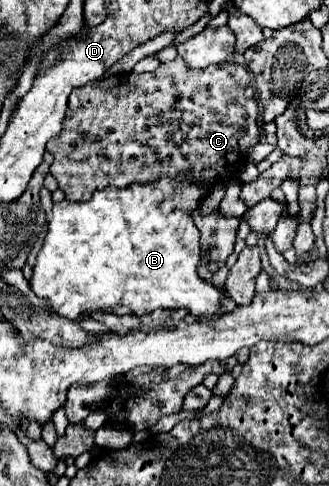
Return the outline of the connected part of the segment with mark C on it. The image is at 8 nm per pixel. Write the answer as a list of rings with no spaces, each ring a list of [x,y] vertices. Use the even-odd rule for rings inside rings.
[[[177,55],[177,59],[161,63],[153,73],[119,73],[73,91],[61,135],[53,137],[47,147],[55,155],[51,173],[67,201],[89,201],[95,191],[109,185],[129,187],[131,183],[153,183],[159,175],[195,171],[195,183],[203,181],[209,187],[199,201],[203,203],[217,183],[237,179],[245,167],[247,159],[243,157],[263,135],[259,115],[261,109],[253,75],[243,65],[229,61],[205,69],[191,69]]]

